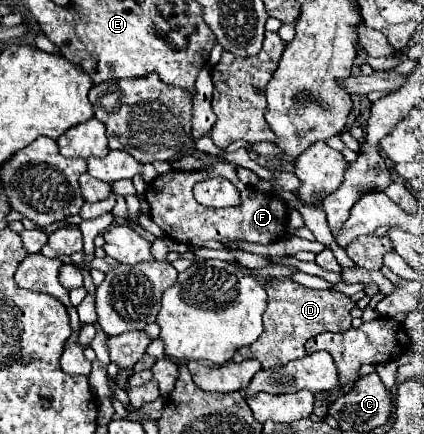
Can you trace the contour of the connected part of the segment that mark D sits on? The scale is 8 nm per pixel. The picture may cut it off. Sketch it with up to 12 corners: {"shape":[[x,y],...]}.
{"shape":[[271,280],[265,330],[237,350],[263,368],[305,356],[305,342],[351,328],[337,290]]}

